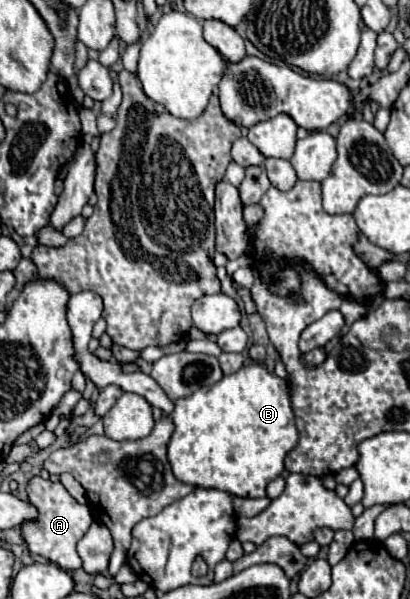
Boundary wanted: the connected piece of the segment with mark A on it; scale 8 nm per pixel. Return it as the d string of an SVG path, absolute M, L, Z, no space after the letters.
M31 477L27 485L27 495L29 503L35 505L39 511L37 521L25 521L21 525L21 537L25 539L29 553L45 557L53 563L57 563L65 571L73 571L81 567L81 557L77 555L77 541L87 533L89 525L93 523L93 515L87 505L77 503L69 491L57 481L41 479L41 477Z

